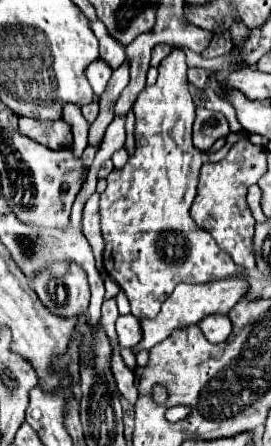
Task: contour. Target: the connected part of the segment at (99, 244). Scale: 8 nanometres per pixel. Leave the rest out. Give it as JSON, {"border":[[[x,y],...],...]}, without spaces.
{"border":[[[93,193],[85,207],[83,207],[83,223],[81,223],[83,235],[87,237],[93,253],[95,253],[96,267],[105,280],[106,272],[103,266],[103,237],[99,231],[99,193]]]}

